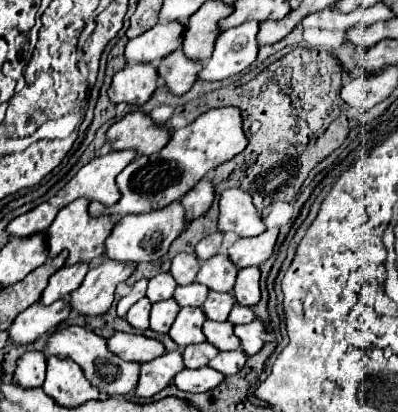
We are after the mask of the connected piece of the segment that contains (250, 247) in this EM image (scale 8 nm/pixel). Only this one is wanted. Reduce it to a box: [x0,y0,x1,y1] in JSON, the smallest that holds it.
[228,229,278,269]

